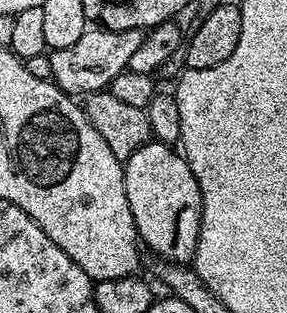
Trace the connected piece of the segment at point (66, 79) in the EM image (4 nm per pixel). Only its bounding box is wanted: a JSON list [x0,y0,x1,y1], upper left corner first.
[49,29,145,97]

